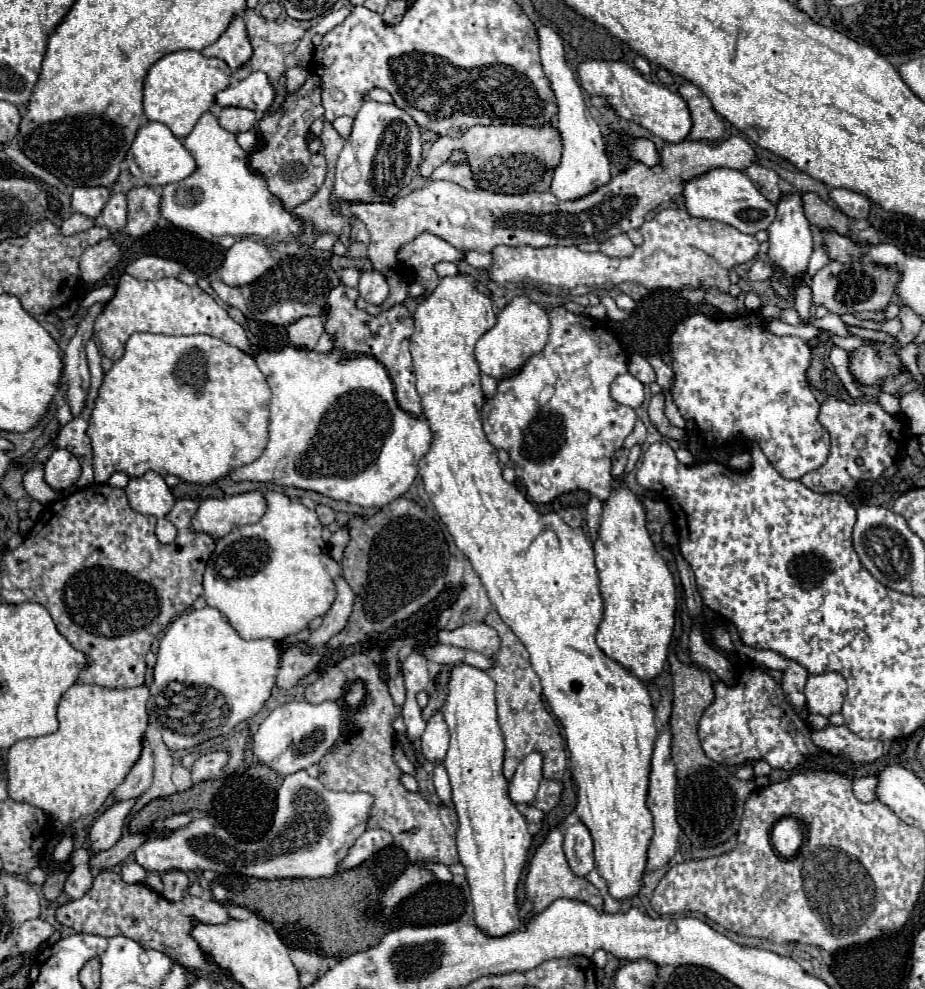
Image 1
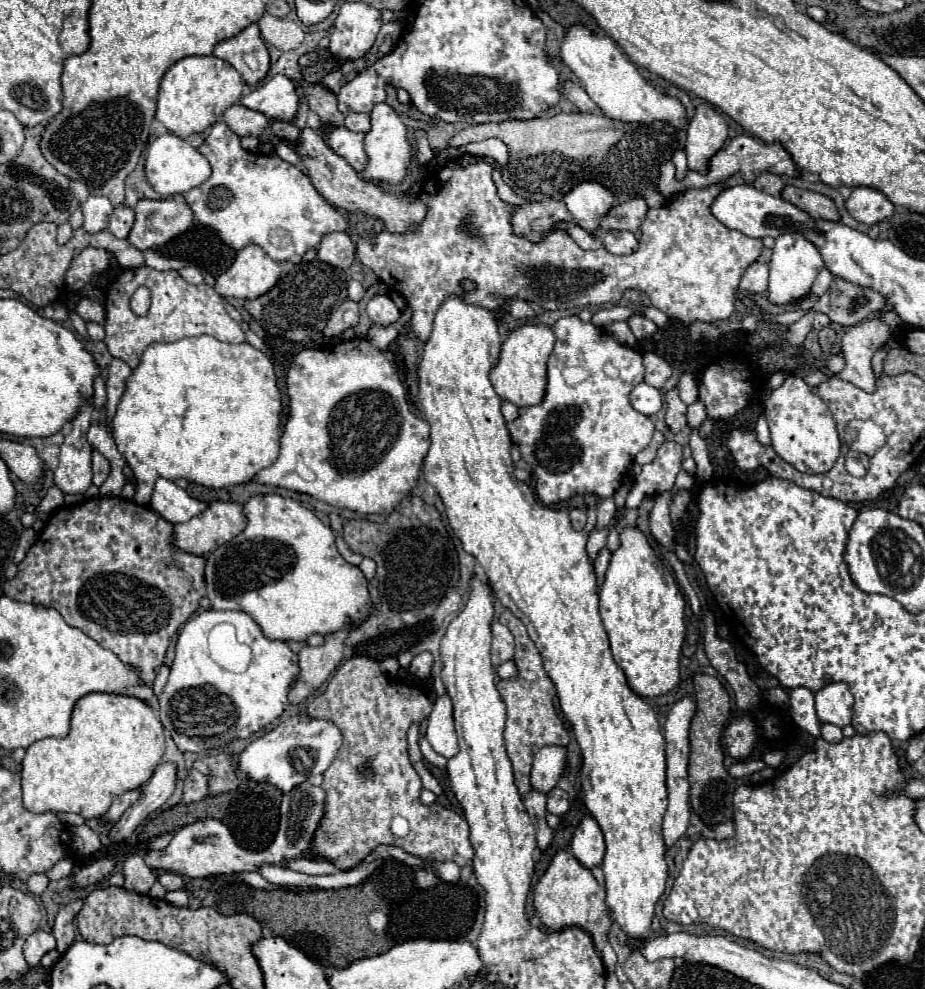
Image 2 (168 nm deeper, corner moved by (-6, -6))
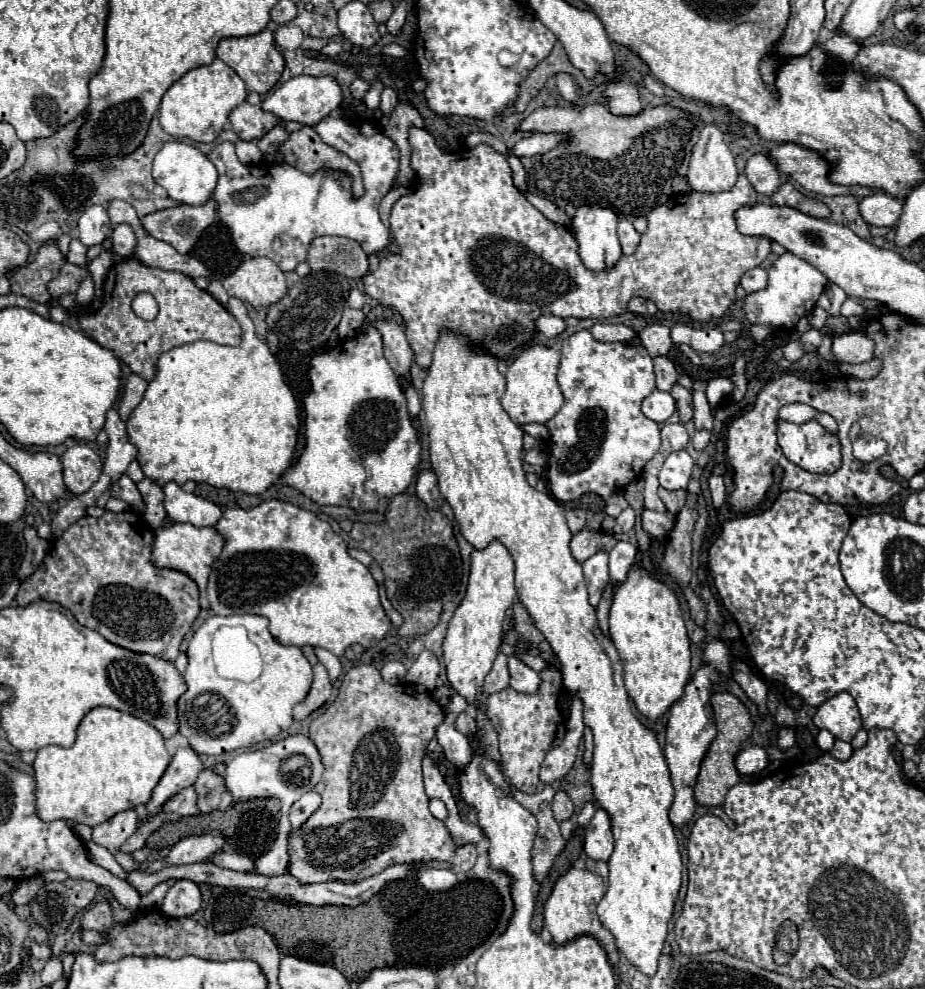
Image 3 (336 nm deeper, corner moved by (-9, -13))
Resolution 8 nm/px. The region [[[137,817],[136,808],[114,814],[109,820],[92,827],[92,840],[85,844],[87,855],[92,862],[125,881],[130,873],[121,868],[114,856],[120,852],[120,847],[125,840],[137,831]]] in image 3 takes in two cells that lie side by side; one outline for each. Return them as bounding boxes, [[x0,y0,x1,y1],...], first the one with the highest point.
[[92,808,138,855],[85,840,130,881]]

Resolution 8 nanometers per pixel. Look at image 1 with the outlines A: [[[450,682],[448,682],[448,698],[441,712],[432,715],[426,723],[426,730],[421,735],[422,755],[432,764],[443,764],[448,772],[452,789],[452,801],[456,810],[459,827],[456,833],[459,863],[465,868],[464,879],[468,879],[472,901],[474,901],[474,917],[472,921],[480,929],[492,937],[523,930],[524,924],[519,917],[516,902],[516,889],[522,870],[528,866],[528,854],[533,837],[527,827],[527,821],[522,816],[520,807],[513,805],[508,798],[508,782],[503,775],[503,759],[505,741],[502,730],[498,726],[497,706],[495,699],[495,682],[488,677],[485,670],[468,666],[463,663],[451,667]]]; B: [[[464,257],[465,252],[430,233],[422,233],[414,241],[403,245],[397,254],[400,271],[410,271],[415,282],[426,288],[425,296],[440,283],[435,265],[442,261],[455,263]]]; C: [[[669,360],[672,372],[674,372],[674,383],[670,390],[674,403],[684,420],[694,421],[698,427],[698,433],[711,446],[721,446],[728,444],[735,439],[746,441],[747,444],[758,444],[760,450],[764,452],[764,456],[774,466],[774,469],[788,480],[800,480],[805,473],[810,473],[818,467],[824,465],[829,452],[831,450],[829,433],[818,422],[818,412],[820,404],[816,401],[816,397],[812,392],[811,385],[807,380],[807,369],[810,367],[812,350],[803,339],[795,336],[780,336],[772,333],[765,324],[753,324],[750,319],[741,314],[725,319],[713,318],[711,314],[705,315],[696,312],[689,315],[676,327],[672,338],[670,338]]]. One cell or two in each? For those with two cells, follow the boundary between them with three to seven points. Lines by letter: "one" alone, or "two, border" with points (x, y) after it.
A: two, border (441, 712), (449, 734), (448, 748), (443, 763)
B: one
C: one

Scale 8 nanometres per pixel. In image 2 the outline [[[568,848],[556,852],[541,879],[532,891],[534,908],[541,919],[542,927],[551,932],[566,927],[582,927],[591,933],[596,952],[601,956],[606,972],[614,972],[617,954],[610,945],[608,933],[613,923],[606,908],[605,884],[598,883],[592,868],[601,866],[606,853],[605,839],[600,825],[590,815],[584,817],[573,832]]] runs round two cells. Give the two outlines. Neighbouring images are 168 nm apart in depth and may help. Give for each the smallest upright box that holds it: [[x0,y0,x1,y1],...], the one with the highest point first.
[[569,815,606,869],[532,848,617,972]]

